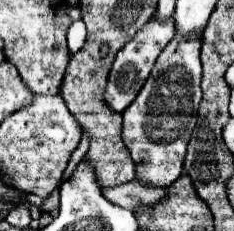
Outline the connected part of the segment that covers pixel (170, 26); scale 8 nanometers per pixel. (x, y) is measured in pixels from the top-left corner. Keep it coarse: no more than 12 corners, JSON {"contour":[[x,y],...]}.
{"contour":[[175,19],[149,23],[117,53],[105,101],[123,111],[175,37]]}

